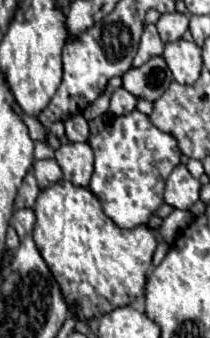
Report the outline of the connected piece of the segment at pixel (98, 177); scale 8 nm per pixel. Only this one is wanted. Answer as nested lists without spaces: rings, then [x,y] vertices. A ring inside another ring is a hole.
[[[138,110],[114,118],[102,132],[90,136],[94,150],[94,174],[90,190],[100,200],[104,214],[120,228],[134,228],[146,224],[154,210],[164,202],[164,176],[180,164],[180,150],[170,134],[160,132],[146,114]]]

